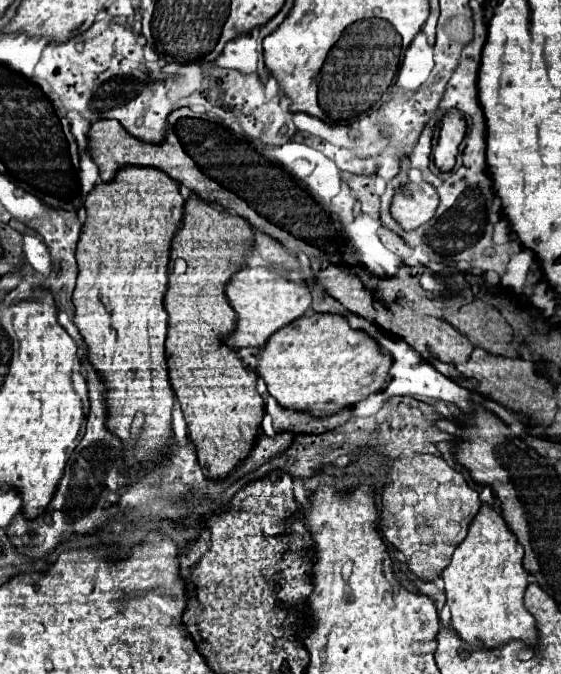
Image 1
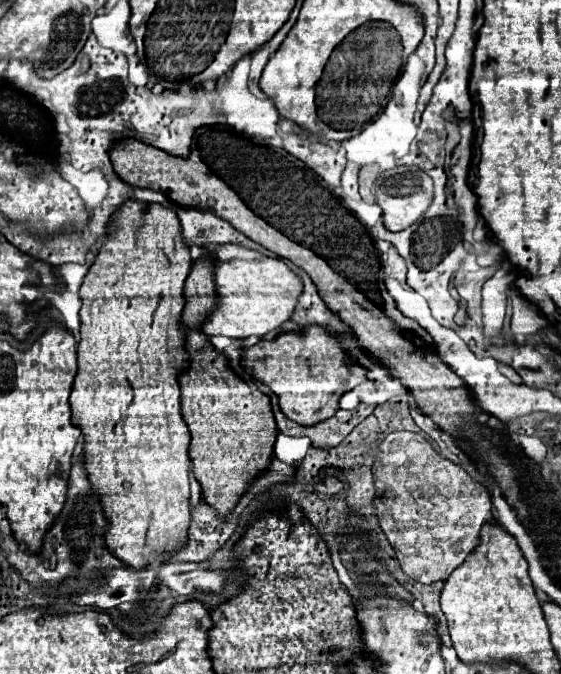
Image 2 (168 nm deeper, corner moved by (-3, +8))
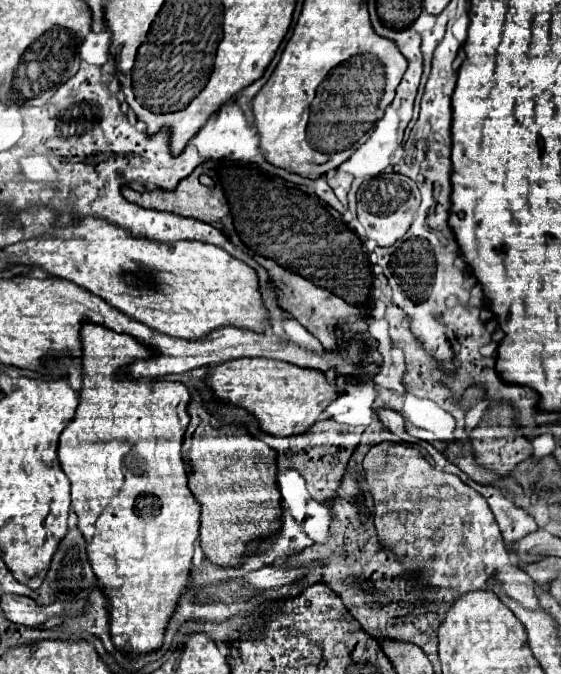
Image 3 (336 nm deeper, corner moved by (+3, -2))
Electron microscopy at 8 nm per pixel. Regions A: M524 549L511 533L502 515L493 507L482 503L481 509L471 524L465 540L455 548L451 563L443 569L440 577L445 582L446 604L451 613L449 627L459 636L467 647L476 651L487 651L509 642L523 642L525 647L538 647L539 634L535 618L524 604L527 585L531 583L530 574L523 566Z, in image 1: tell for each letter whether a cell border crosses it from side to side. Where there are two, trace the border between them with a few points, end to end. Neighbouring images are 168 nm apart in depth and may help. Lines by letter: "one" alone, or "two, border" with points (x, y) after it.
A: one

